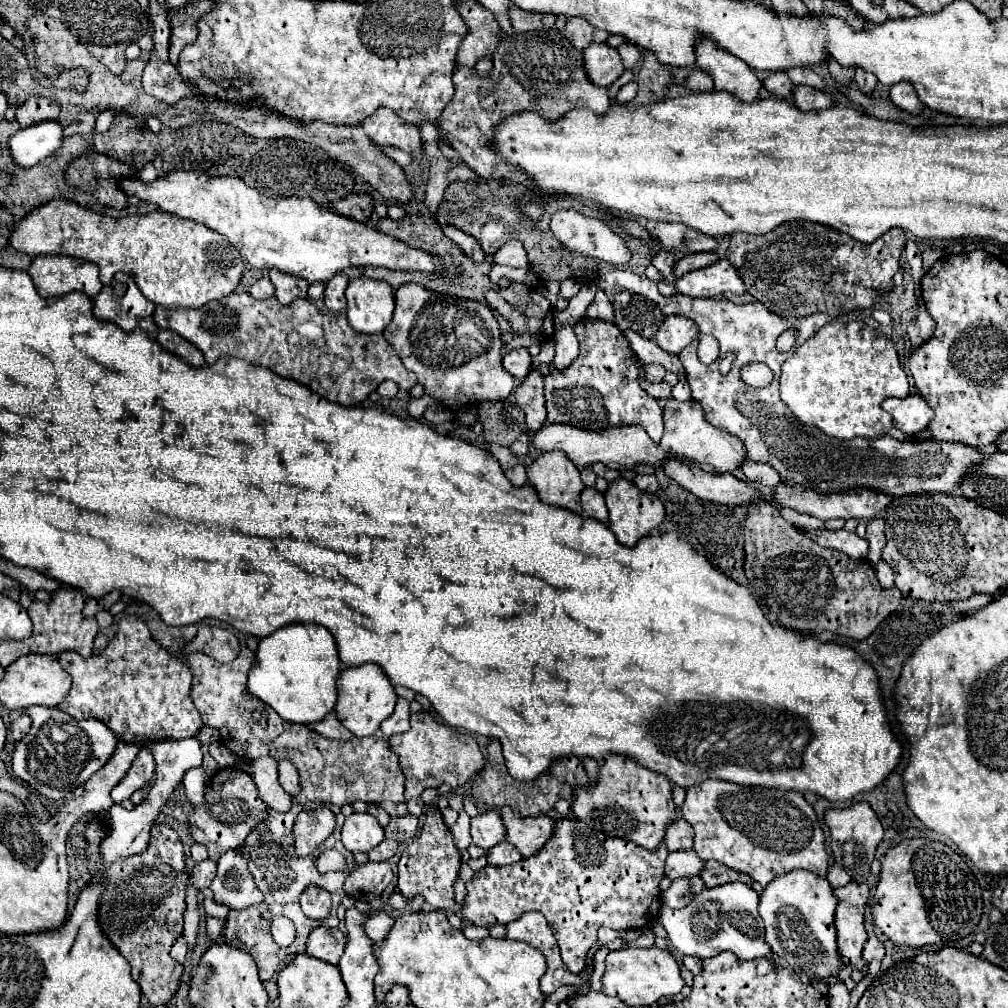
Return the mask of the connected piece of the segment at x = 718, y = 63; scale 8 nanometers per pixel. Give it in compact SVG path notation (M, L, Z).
M698 39L696 55L696 65L712 77L716 91L726 91L744 103L758 99L762 81L744 61L720 51L710 39Z

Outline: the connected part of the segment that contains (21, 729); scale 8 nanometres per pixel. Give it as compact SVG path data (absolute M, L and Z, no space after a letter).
M22 713L14 723L12 723L12 735L16 741L20 741L28 731L30 731L30 717L26 713Z

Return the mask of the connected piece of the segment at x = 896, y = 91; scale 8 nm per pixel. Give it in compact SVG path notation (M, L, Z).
M896 83L892 89L890 89L890 101L902 109L902 111L908 111L912 115L918 115L922 113L924 105L920 103L920 99L916 99L916 93L912 91L910 83Z

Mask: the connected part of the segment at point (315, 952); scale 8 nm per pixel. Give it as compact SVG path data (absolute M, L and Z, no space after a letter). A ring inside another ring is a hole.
M320 925L310 933L306 953L326 963L338 965L344 947L346 947L346 935L340 929L328 929Z

